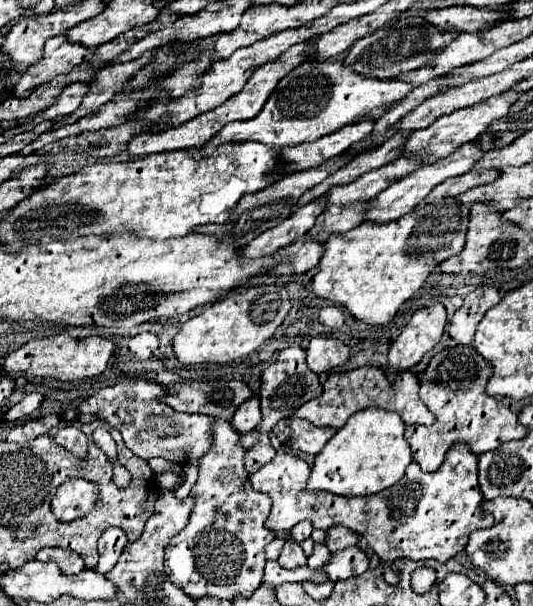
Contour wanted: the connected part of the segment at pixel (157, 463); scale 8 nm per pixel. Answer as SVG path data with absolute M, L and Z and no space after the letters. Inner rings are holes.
M152 458L152 460L148 460L148 464L150 464L150 468L152 468L152 472L158 476L158 474L162 474L162 472L166 472L166 470L170 470L170 472L174 472L174 474L180 474L182 472L182 466L178 466L176 462L172 462L172 460L166 460L166 458Z

